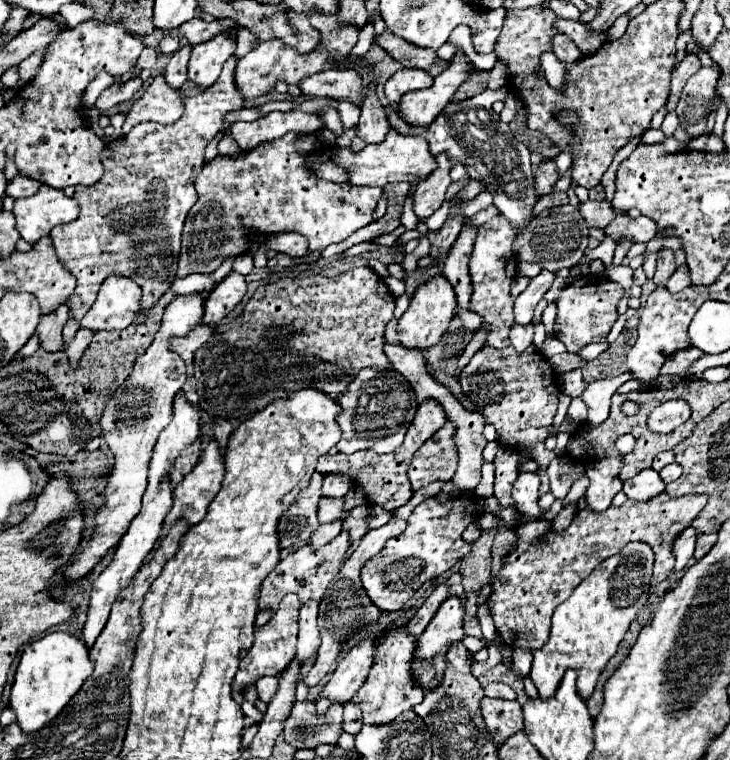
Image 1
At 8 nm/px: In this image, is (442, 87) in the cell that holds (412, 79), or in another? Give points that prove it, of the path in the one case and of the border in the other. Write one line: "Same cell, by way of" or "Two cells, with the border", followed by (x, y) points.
Two cells, with the border (395, 106), (398, 105), (403, 94), (432, 86), (434, 77)

